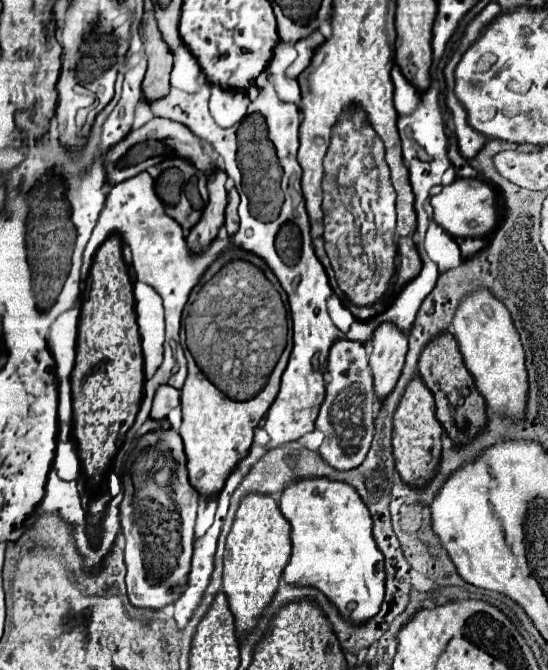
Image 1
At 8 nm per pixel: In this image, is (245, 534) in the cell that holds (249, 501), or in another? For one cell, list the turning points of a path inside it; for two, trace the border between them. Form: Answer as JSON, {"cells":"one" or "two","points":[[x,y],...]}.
{"cells":"one","points":[[249,518]]}

